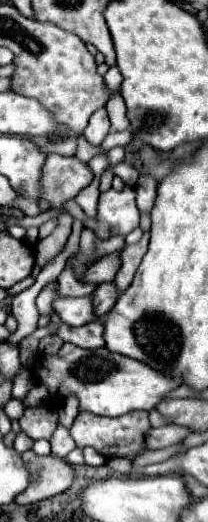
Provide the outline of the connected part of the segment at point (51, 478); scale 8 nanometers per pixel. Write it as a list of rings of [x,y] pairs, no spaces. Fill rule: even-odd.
[[[33,450],[23,452],[23,464],[31,474],[31,486],[17,494],[17,504],[33,504],[65,492],[73,482],[73,466],[63,458],[37,456]]]

